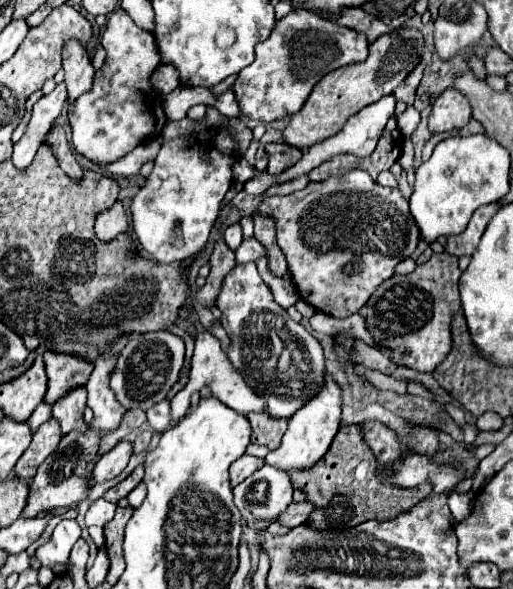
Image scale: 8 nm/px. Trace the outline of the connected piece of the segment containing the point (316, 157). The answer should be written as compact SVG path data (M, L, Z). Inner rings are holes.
M394 95L382 97L380 101L376 101L376 103L364 107L360 113L356 113L356 117L350 117L350 119L346 121L344 129L342 129L340 133L336 133L336 137L330 137L330 139L322 141L322 145L314 145L312 149L304 151L302 159L300 159L294 167L286 169L284 173L280 173L280 175L276 175L276 177L270 175L270 173L266 173L266 171L262 171L262 173L258 173L258 177L254 177L254 179L250 179L250 181L244 183L244 191L246 191L246 193L252 193L252 195L262 195L270 185L274 185L274 183L284 183L284 181L296 179L296 177L300 177L300 175L304 175L304 173L310 173L314 167L318 167L320 163L332 159L334 155L340 155L340 153L352 153L352 155L356 155L356 157L368 157L368 155L376 149L378 137L382 135L382 129L386 127L386 121L394 115L394 109L396 109L396 97L394 97Z

